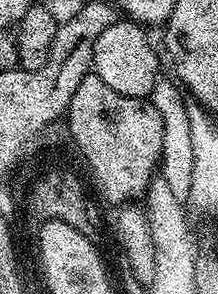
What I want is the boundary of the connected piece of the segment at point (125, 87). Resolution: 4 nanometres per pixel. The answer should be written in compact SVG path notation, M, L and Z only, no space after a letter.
M117 18L106 30L102 30L98 42L94 42L91 71L110 90L130 98L151 97L155 84L161 79L160 60L156 57L156 48L148 41L148 36L143 27L136 21L127 18Z

